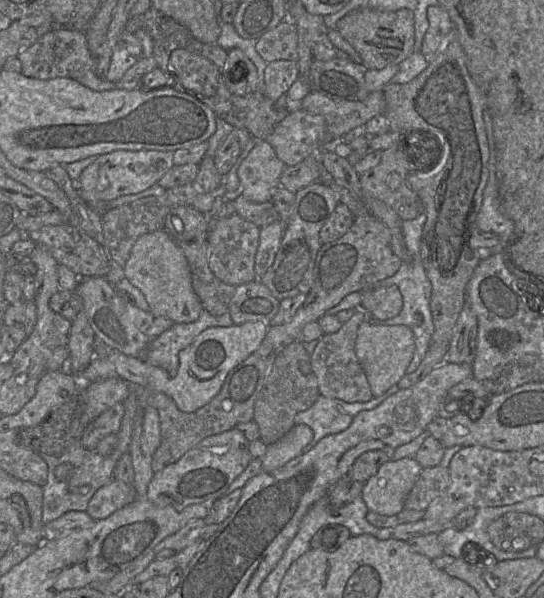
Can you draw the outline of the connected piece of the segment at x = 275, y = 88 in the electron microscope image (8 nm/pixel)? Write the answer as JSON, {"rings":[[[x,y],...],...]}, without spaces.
{"rings":[[[291,60],[269,62],[264,70],[264,92],[262,93],[272,102],[276,102],[287,93],[298,77],[297,62]]]}

